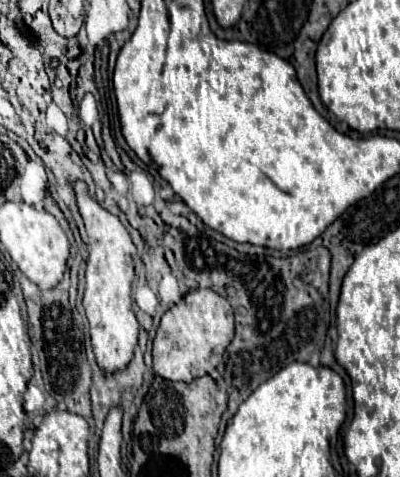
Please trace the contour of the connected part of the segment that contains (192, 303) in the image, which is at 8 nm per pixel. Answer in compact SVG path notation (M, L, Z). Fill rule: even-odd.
M192 290L164 316L154 338L154 372L172 382L192 382L214 370L234 338L234 314L226 298L214 290Z

